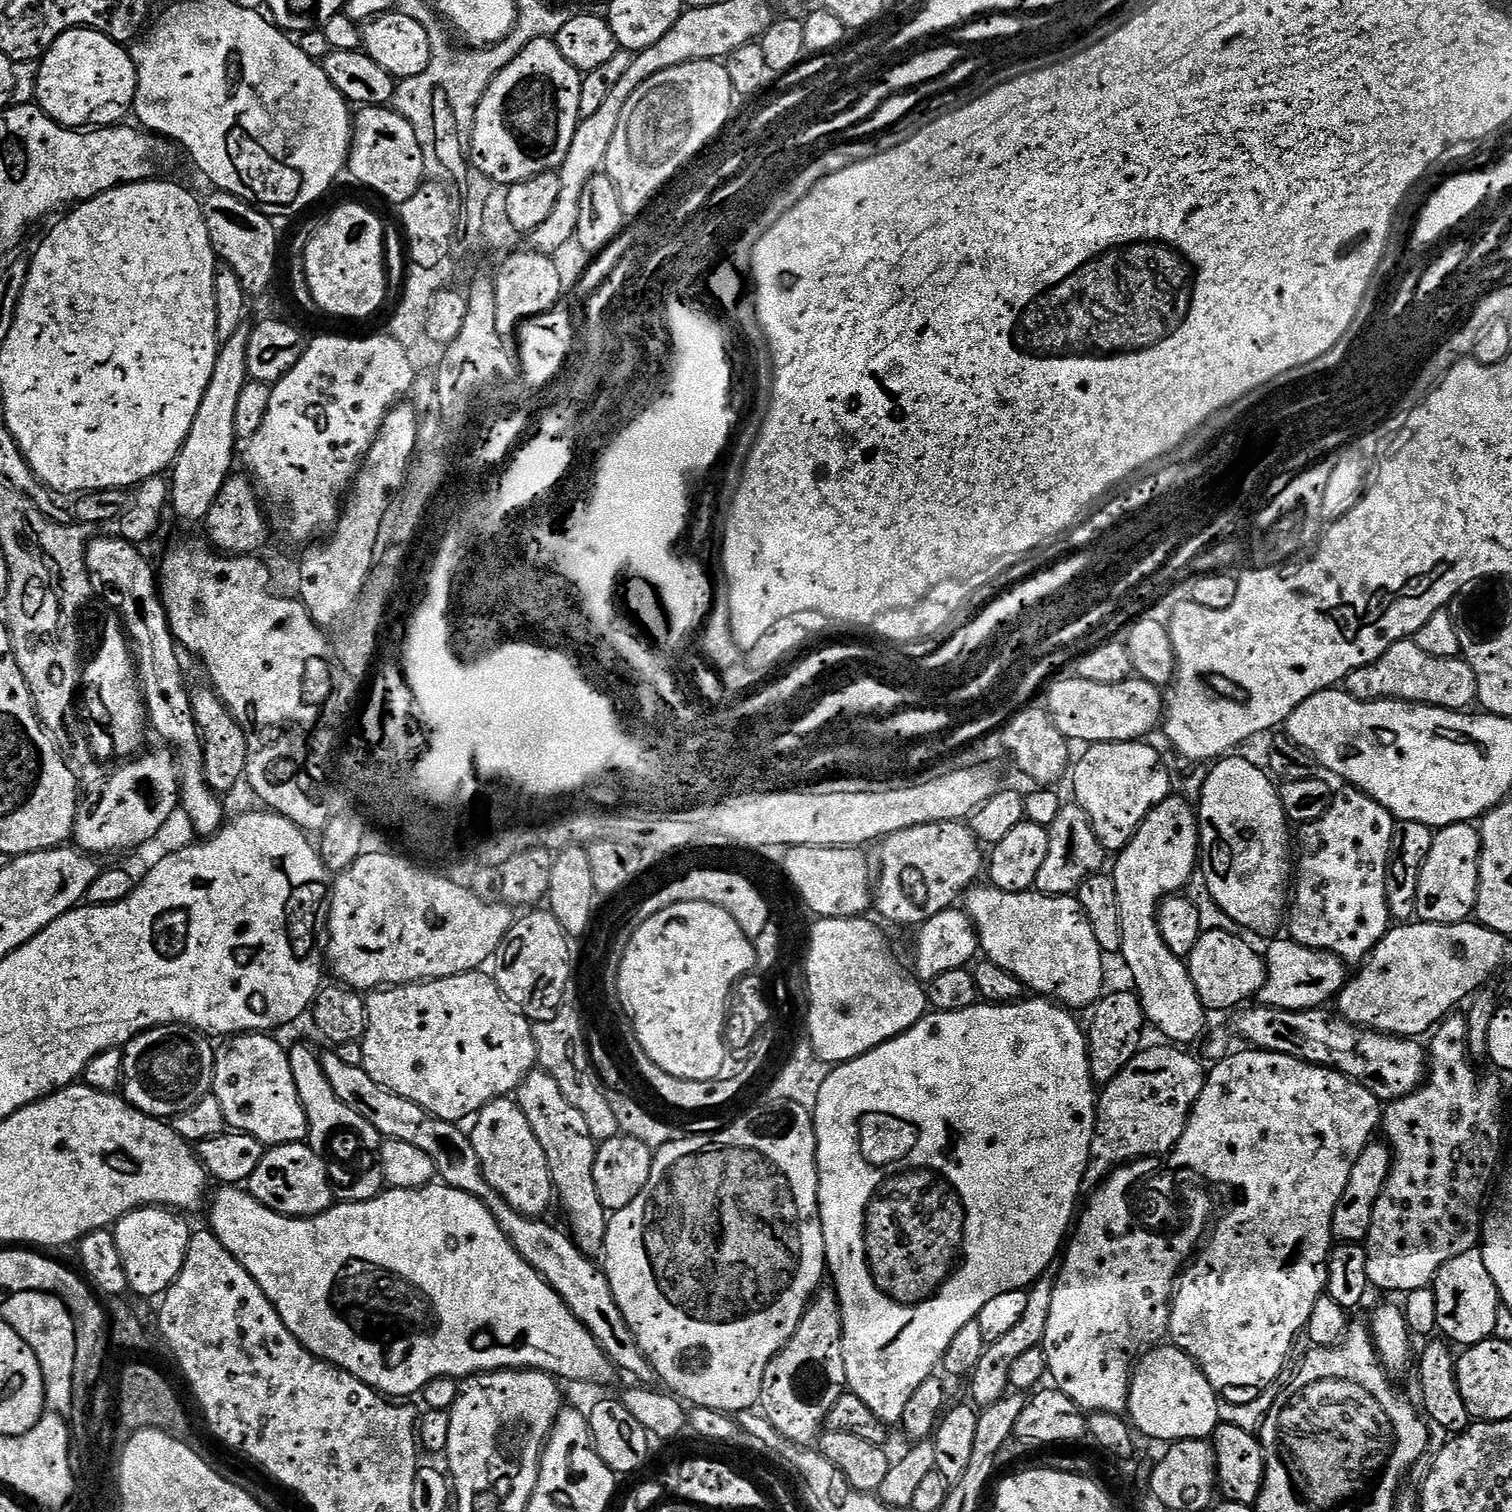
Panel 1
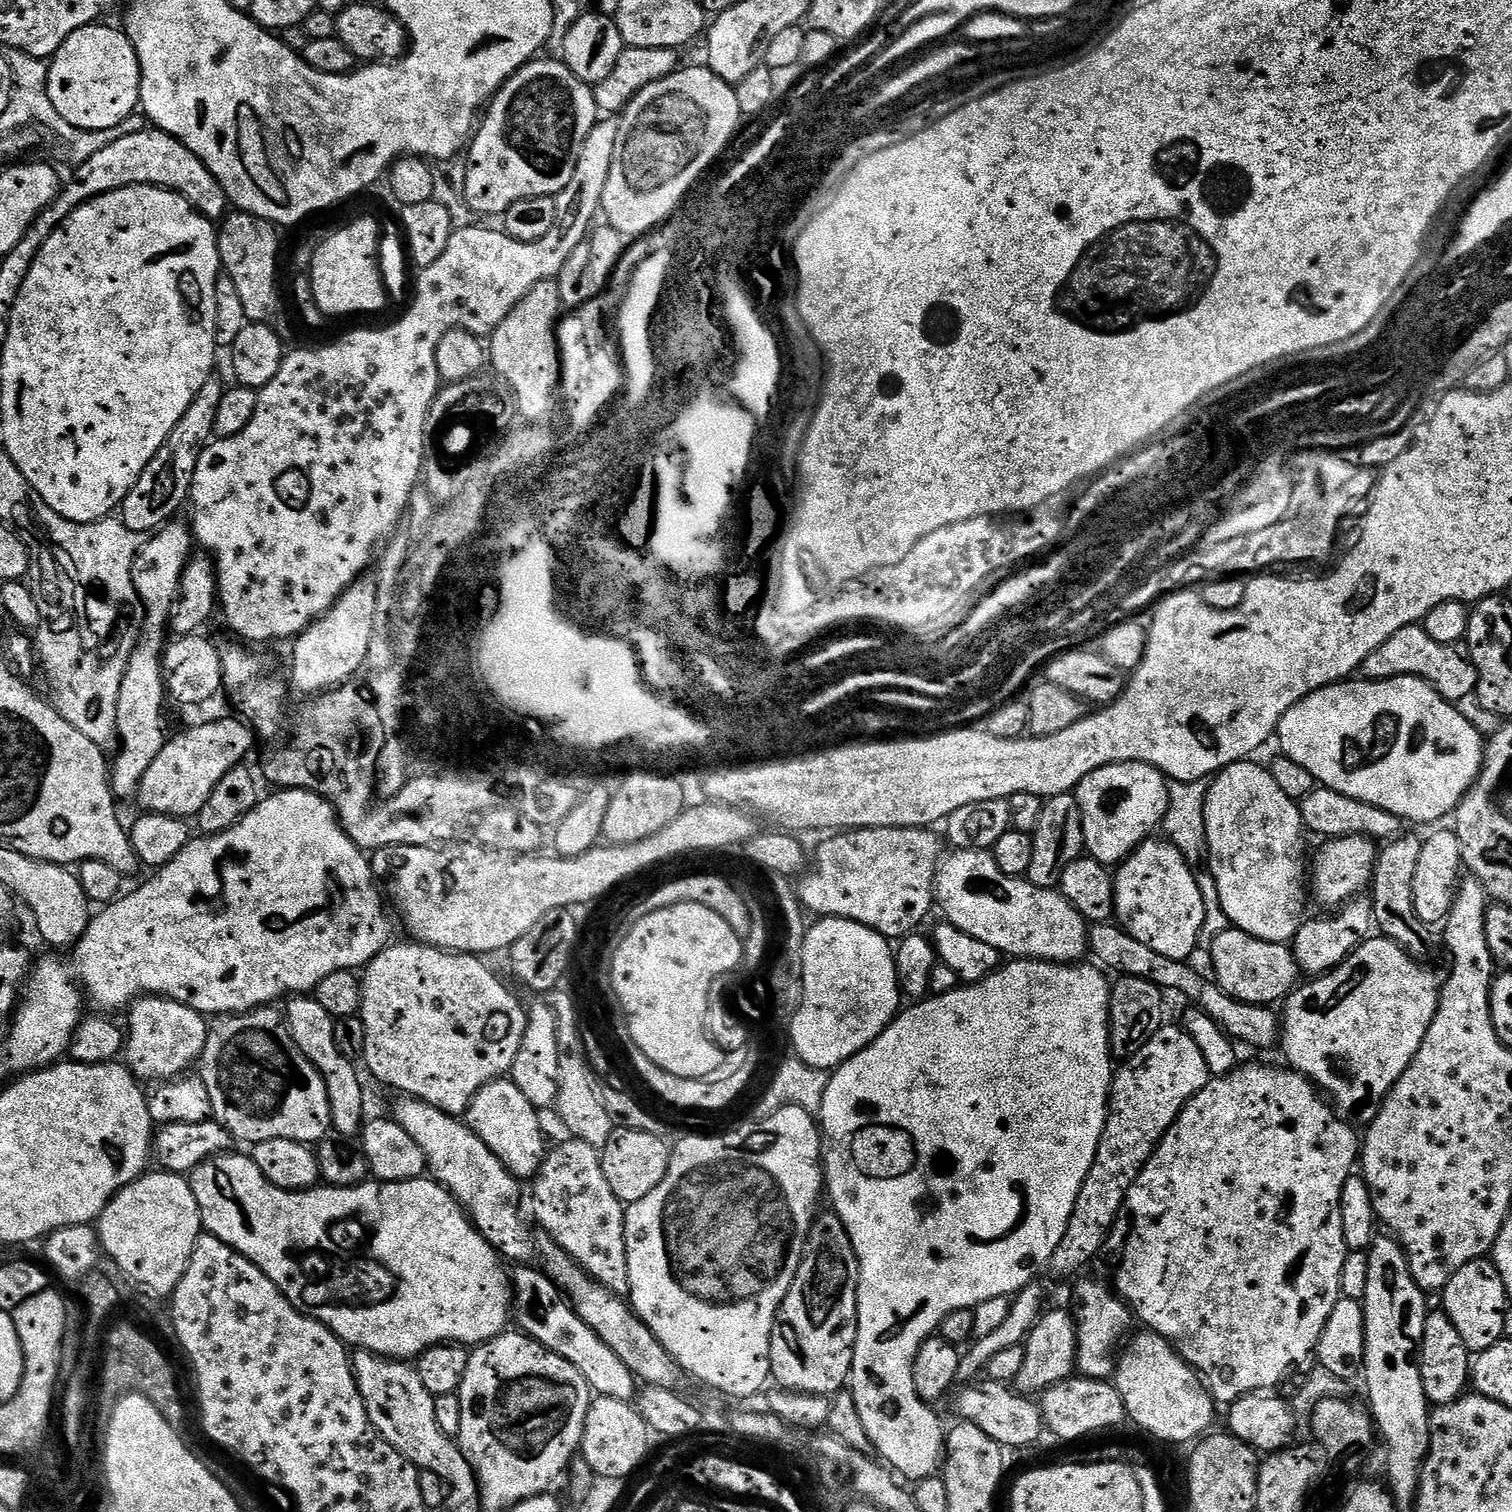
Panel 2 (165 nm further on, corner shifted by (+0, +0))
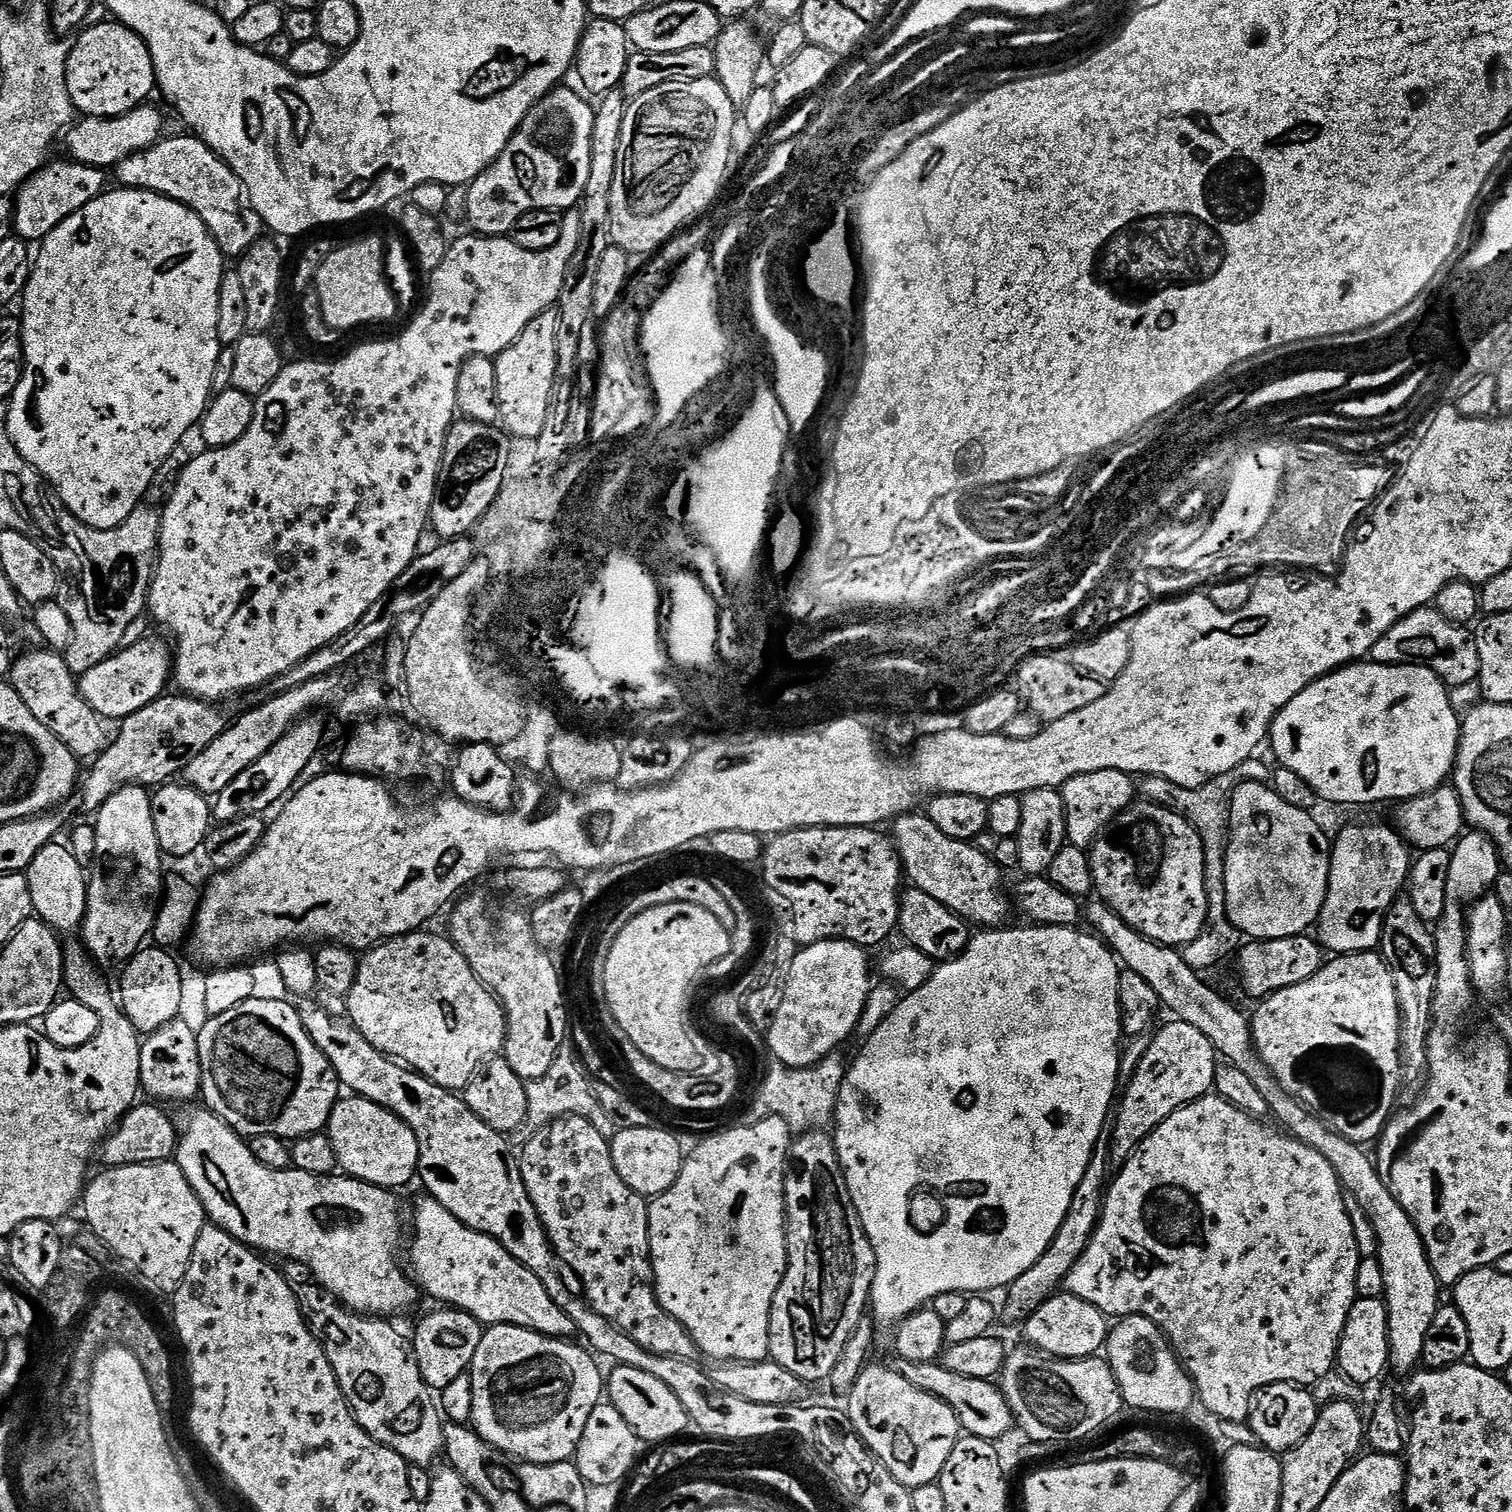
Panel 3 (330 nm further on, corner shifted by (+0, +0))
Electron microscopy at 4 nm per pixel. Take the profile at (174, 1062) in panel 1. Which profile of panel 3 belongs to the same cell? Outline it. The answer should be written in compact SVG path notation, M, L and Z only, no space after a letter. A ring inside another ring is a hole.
M159 946L148 947L141 947L140 951L123 965L120 992L118 988L118 1003L141 1034L162 1030L166 1022L177 1019L182 999L181 961L172 957L173 953L169 949Z

